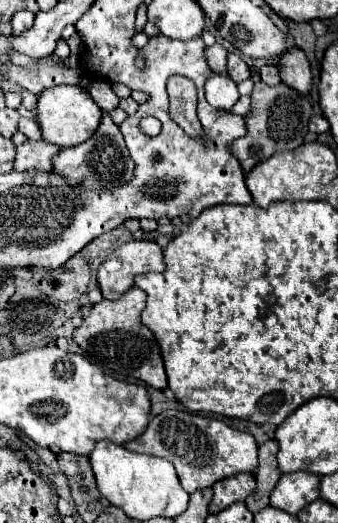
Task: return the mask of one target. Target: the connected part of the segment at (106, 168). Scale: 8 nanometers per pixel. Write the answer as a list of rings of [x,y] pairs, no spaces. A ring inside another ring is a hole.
[[[104,113],[100,127],[88,141],[70,149],[60,149],[60,153],[54,155],[52,171],[56,175],[64,175],[64,179],[70,181],[72,187],[80,185],[86,189],[104,191],[106,187],[118,187],[122,183],[128,183],[134,175],[134,161],[128,155],[128,149],[118,125],[110,119],[110,113]]]

